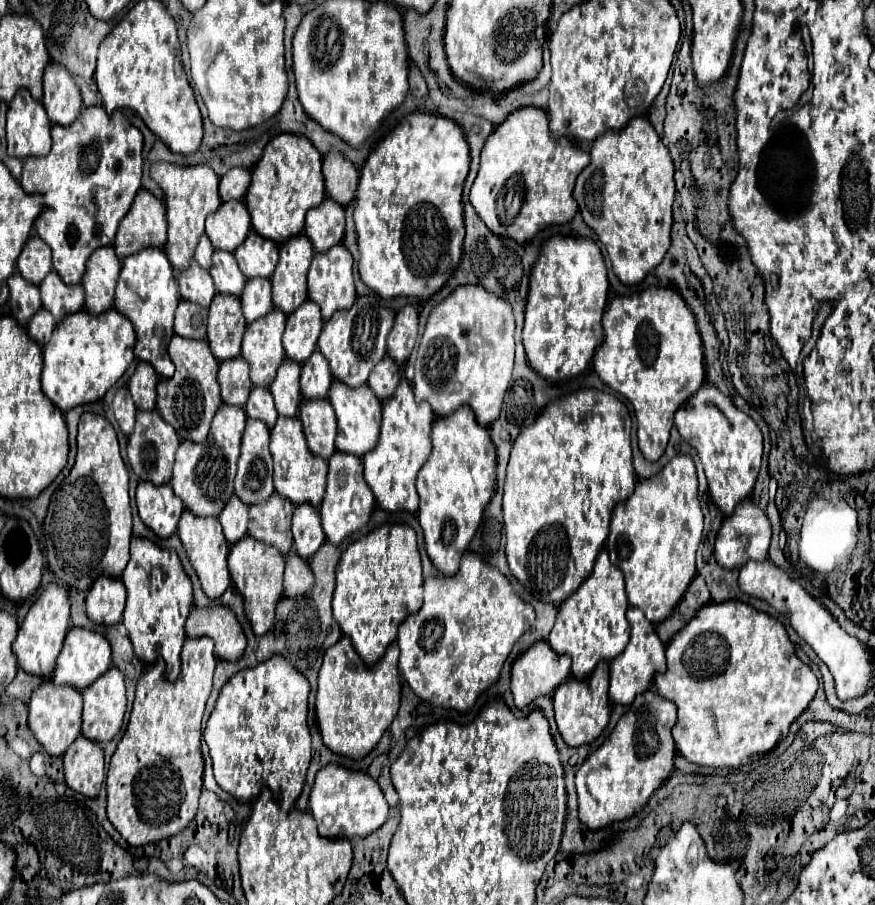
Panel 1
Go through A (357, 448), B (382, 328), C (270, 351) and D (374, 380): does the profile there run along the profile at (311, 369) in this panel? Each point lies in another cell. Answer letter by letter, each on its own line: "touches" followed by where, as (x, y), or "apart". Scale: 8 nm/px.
A: touches (329, 388)
B: touches (327, 362)
C: apart
D: apart

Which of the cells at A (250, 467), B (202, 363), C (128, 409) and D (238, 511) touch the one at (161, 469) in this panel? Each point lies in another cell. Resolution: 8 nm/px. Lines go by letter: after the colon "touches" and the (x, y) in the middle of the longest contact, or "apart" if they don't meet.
A: apart
B: touches (168, 423)
C: touches (134, 423)
D: apart

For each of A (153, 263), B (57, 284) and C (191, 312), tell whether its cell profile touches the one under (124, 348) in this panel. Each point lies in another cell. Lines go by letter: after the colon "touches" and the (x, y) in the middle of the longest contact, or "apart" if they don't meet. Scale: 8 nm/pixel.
A: touches (133, 328)
B: touches (69, 315)
C: apart

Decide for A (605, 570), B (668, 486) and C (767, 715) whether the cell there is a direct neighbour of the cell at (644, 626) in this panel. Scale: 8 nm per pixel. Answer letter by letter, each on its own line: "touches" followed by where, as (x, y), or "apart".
A: touches (629, 634)
B: touches (644, 614)
C: touches (664, 670)

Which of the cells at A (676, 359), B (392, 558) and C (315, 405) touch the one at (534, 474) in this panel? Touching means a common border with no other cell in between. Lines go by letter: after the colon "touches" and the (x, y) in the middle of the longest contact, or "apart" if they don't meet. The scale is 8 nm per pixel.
A: touches (613, 392)
B: apart
C: apart

